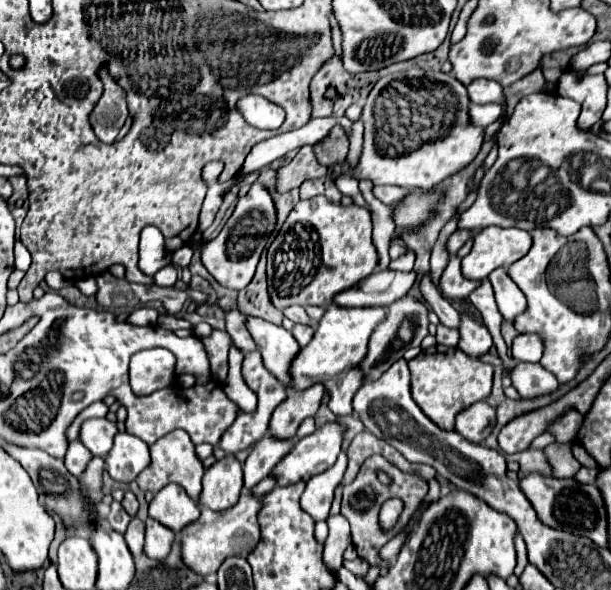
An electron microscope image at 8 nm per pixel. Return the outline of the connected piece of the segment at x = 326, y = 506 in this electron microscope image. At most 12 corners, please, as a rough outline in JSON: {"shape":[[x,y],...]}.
{"shape":[[347,451],[307,481],[301,507],[315,521],[329,517],[333,491],[347,469]]}

